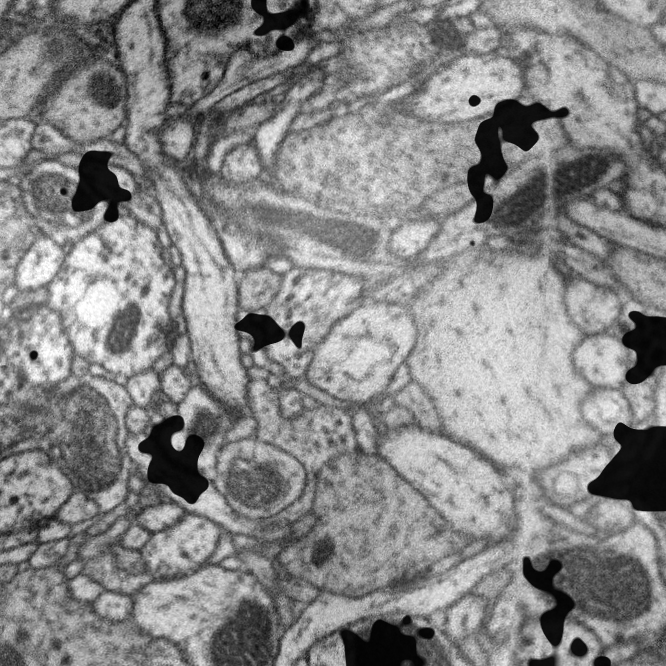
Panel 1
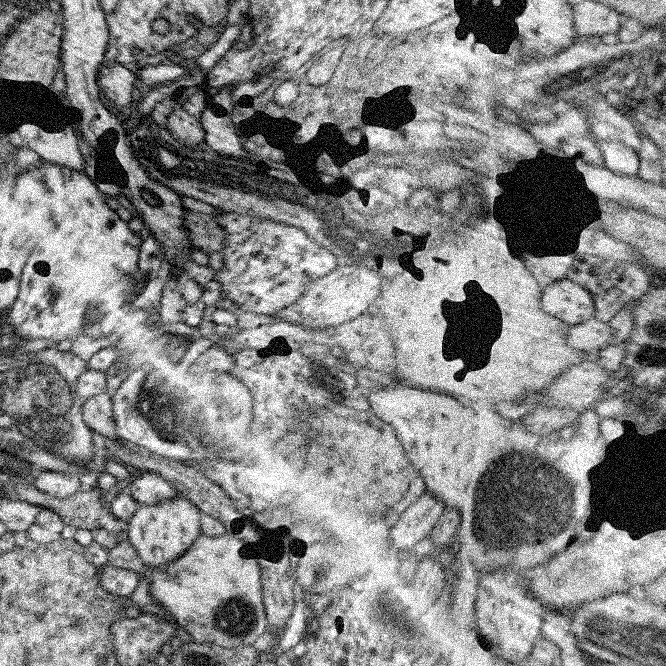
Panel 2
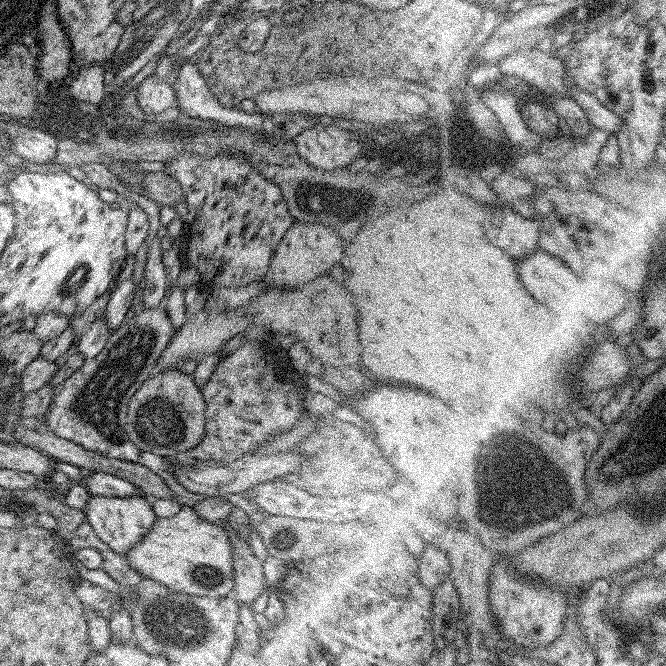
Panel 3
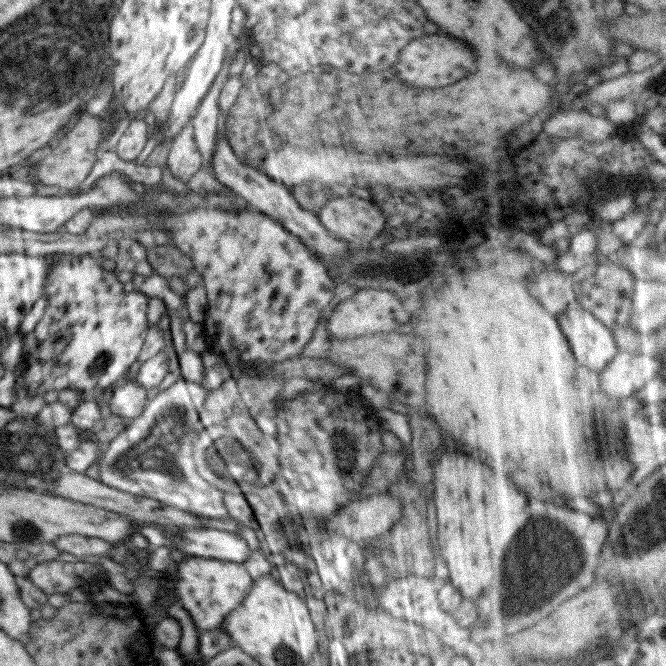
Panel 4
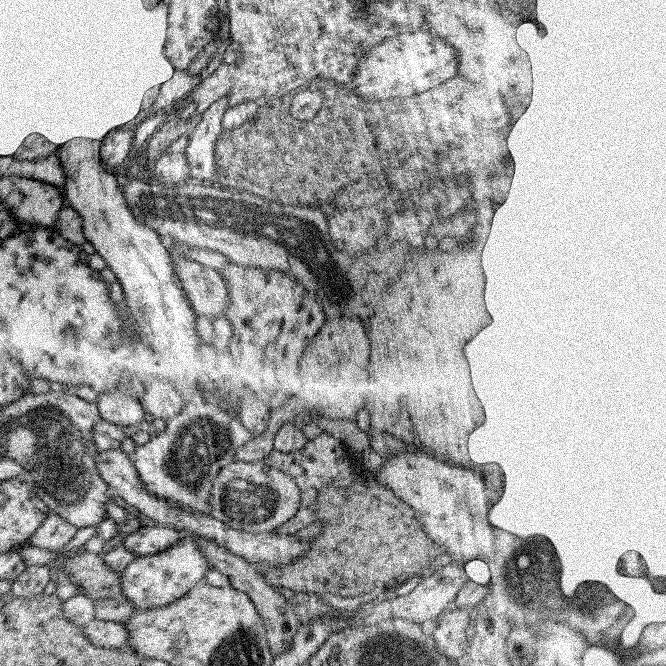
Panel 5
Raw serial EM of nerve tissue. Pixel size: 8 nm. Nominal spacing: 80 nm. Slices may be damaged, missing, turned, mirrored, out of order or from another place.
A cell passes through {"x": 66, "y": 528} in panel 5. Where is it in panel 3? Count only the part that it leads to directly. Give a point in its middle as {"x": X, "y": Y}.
{"x": 13, "y": 480}

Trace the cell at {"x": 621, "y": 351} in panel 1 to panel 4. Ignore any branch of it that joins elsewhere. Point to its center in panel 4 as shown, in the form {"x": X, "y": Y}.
{"x": 592, "y": 344}

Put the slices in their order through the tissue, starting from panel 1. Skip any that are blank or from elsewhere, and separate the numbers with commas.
1, 5, 2, 3, 4

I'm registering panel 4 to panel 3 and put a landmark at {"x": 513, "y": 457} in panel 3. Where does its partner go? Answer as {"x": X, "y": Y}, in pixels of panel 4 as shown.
{"x": 537, "y": 535}

